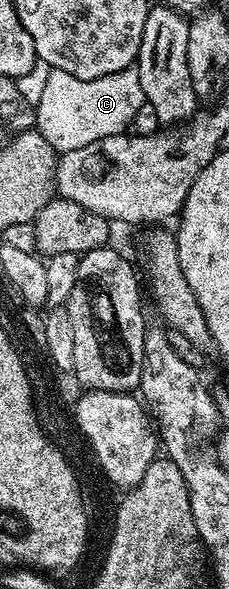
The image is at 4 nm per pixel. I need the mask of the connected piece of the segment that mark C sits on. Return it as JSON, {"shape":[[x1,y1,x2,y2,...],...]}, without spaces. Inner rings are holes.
{"shape":[[134,67,92,80,80,80,76,76,67,74,66,71,51,69,45,90,39,103,34,107,36,115,34,127,58,153,69,153,71,150,89,146,90,143,98,142,100,139,125,132,131,126,132,119,138,113,140,106,145,103,141,80]]}

